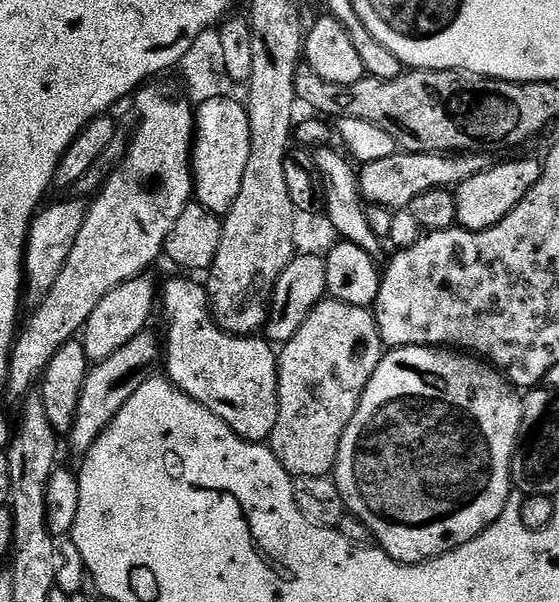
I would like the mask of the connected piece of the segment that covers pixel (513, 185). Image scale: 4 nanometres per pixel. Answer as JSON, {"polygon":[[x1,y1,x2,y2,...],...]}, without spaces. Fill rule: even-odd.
{"polygon":[[511,159,508,163,492,165,487,171,469,177,469,181,454,188,457,223,464,231,488,231,497,225,537,185,543,172,542,162,535,159]]}

